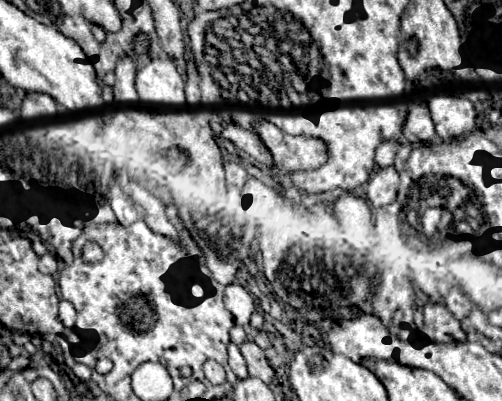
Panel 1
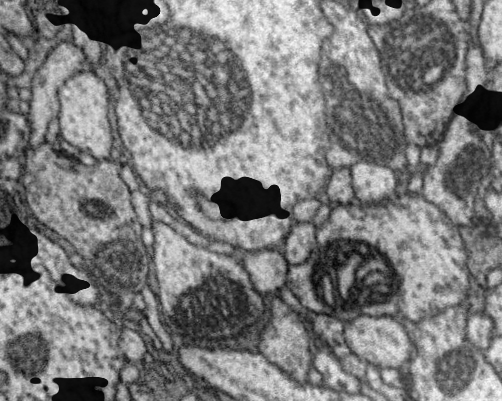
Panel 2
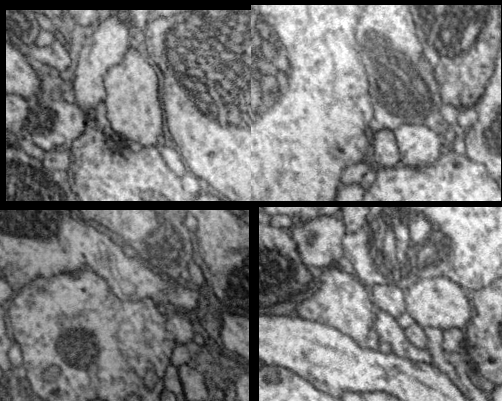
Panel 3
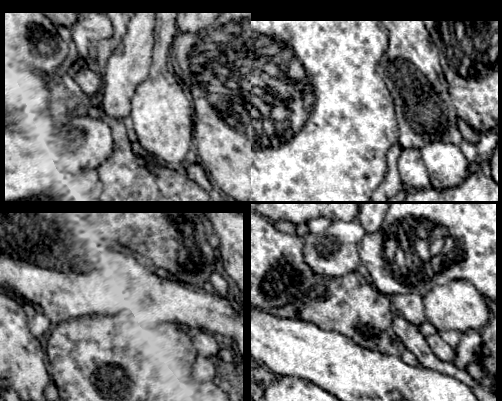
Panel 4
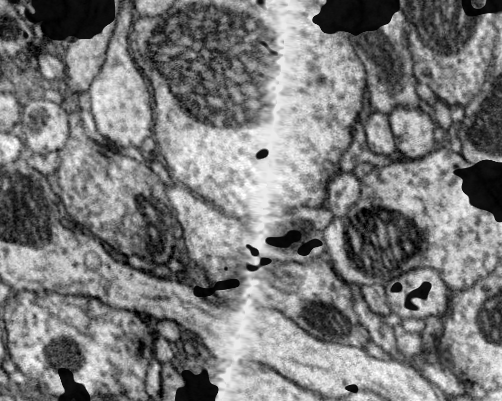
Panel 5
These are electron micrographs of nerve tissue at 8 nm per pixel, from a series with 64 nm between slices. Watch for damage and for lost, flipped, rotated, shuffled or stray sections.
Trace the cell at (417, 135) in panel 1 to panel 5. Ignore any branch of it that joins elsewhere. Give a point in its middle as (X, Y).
(380, 139)

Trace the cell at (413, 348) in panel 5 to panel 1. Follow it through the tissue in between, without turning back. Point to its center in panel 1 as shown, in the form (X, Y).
(460, 306)

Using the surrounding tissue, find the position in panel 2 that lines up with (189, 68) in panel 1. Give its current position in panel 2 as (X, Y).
(110, 86)

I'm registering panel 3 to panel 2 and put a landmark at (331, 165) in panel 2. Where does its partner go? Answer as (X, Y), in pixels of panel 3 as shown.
(374, 133)

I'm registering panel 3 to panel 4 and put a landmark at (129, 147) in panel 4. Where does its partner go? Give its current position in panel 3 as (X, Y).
(101, 129)

